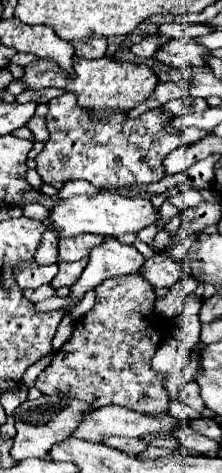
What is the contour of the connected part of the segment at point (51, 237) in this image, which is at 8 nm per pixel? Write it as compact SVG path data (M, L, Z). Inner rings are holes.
M47 229L45 231L45 237L35 253L35 261L39 265L49 265L49 263L57 263L57 257L59 257L59 251L57 251L57 243L59 243L59 237L53 229Z

